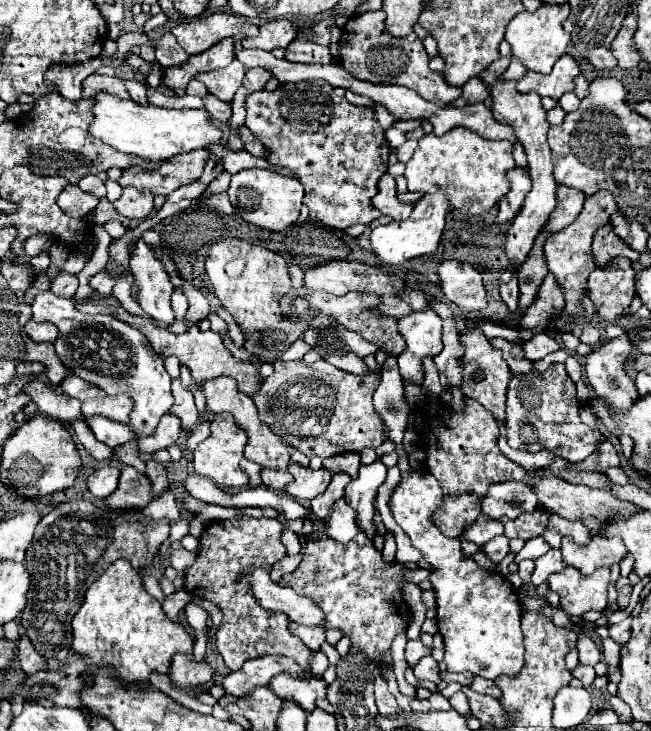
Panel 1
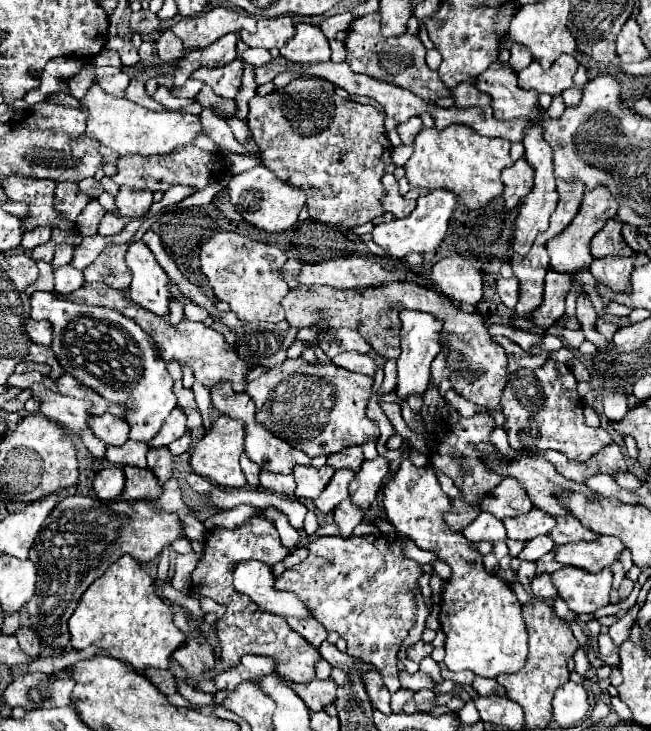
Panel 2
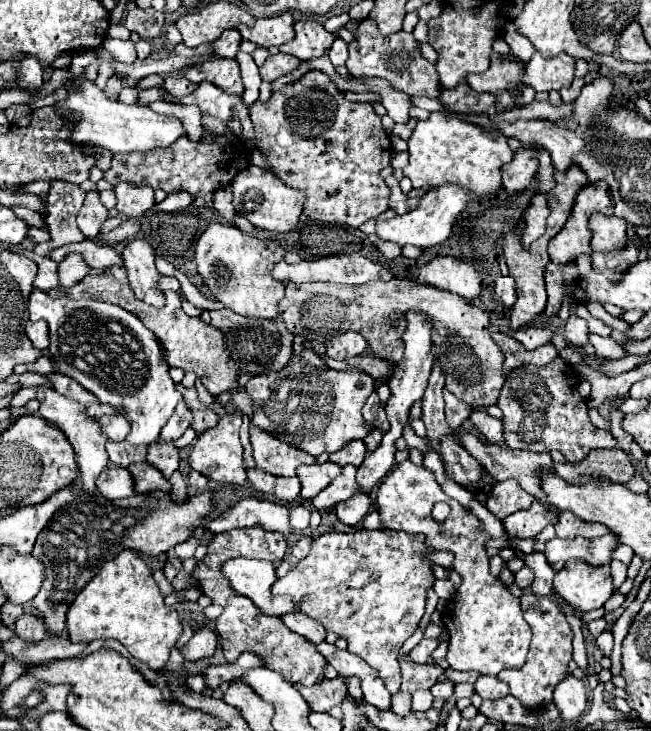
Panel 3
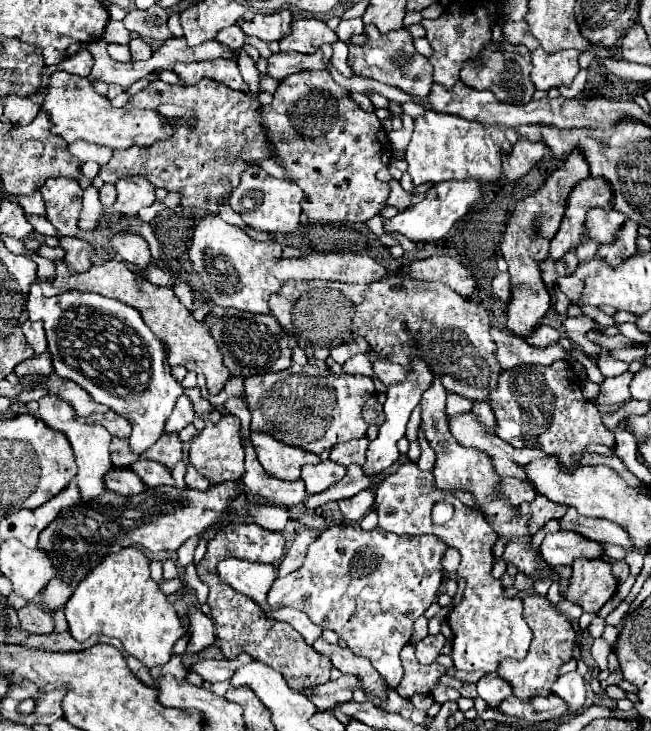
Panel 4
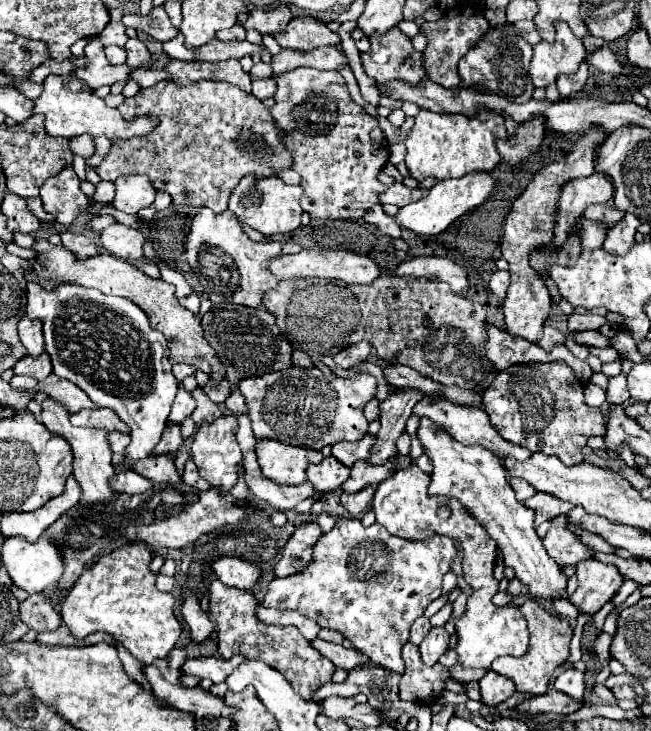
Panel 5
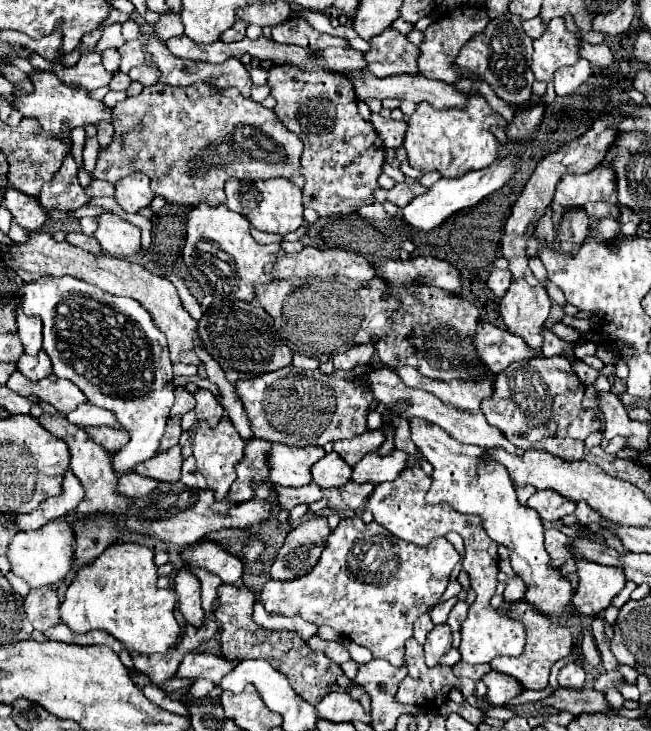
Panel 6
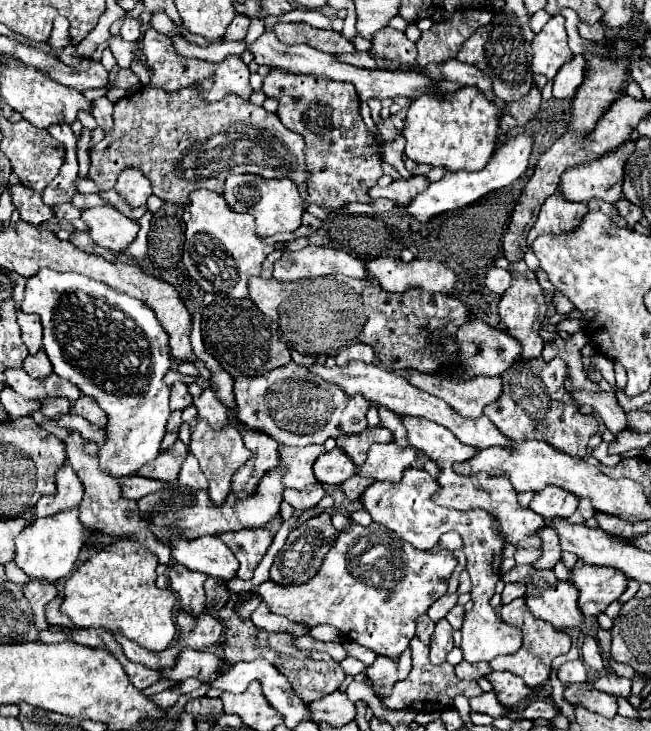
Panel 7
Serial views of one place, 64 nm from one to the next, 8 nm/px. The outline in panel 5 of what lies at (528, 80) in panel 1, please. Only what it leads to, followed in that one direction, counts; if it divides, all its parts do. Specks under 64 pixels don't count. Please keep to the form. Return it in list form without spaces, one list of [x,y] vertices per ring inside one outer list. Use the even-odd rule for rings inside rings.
[[[558,24],[554,44],[546,44],[546,40],[534,46],[534,56],[530,64],[530,76],[534,86],[554,84],[560,74],[574,74],[584,62],[586,48],[582,40],[578,40],[568,24]]]

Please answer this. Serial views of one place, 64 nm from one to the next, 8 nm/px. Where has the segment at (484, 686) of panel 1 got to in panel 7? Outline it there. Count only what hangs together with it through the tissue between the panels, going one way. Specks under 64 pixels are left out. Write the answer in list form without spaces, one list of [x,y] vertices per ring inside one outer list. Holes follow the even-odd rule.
[[[492,672],[486,676],[490,680],[490,684],[494,686],[494,690],[498,692],[498,700],[502,702],[502,706],[512,708],[516,706],[520,700],[526,700],[528,696],[536,694],[538,690],[548,690],[552,692],[552,684],[548,682],[544,688],[526,688],[526,684],[522,684],[522,678],[514,676],[512,672]]]

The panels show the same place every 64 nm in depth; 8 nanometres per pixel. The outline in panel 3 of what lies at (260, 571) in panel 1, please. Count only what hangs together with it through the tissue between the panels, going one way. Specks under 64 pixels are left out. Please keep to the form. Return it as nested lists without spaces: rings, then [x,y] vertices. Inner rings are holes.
[[[234,558],[222,564],[222,576],[226,576],[230,586],[242,596],[248,596],[264,614],[282,616],[296,610],[288,596],[274,598],[270,594],[270,588],[276,582],[276,568],[272,562]]]

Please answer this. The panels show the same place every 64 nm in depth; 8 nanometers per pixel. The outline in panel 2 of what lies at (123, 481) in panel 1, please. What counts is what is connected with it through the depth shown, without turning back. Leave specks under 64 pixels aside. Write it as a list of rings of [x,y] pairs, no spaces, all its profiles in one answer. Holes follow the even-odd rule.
[[[126,466],[124,474],[126,474],[126,488],[118,500],[150,500],[162,496],[164,488],[152,470]]]

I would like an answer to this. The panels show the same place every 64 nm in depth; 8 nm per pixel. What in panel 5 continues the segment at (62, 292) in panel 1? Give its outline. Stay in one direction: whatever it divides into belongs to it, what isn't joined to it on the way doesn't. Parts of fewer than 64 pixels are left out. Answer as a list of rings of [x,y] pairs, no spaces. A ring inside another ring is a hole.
[[[62,232],[62,244],[72,250],[78,258],[86,258],[86,256],[94,256],[98,254],[98,246],[92,238],[82,236],[82,234],[72,234],[72,232]]]

